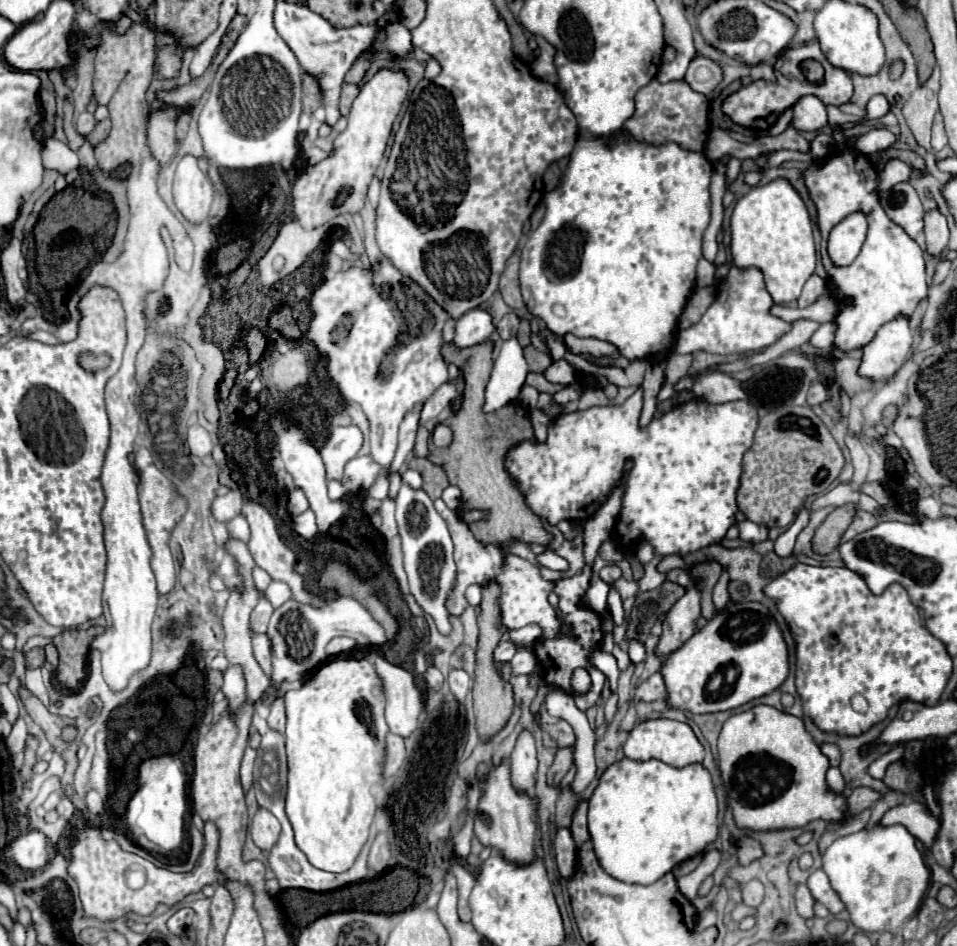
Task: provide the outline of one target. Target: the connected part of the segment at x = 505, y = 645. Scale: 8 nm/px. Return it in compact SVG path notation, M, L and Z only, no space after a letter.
M504 637L502 641L500 641L500 645L496 647L496 651L494 651L494 661L504 661L504 663L508 663L508 661L512 661L512 657L520 651L520 649L524 649L522 645L518 645L518 643L514 643L514 641L510 641L508 637Z

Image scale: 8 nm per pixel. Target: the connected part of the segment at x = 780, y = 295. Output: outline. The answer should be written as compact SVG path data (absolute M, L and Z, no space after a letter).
M784 179L762 187L752 187L734 205L730 217L730 251L738 269L758 269L764 275L766 291L776 305L788 305L798 299L802 285L814 273L816 249L812 239L812 221L798 191Z

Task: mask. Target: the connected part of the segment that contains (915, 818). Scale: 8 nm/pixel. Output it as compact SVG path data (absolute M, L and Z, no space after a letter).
M910 803L910 805L898 805L884 813L880 819L880 825L904 825L910 835L920 839L926 849L934 845L936 831L940 829L940 821L926 809L924 803Z

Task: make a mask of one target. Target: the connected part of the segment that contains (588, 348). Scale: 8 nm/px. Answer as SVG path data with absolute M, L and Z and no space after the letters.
M566 335L564 341L566 341L566 347L570 347L572 353L592 353L592 355L612 355L612 357L618 355L616 347L606 343L606 341L580 339L580 337L574 337L574 335Z

